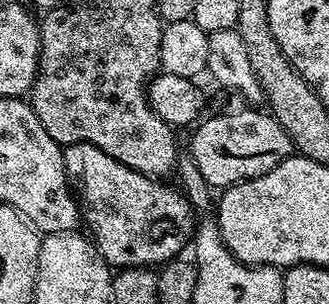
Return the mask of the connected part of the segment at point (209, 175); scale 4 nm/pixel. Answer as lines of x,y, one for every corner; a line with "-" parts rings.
263,109
247,110
251,111
235,111
232,115
204,118
190,132
191,159
195,162
200,177
211,187
226,189
234,183
244,183
253,177
261,177
269,173
269,169
281,165
281,161
285,161
293,153
289,133
272,114

